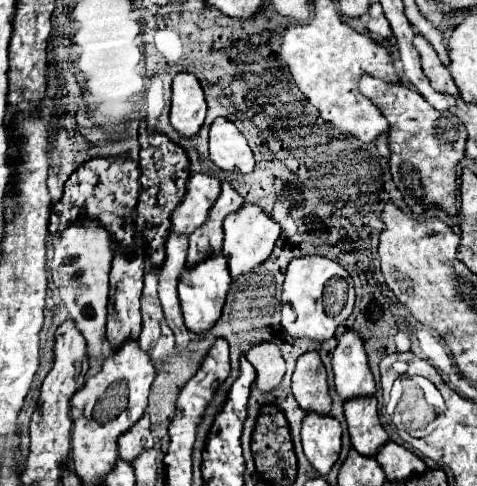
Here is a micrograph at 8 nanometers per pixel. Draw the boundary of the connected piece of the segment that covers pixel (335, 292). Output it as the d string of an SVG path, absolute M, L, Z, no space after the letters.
M321 255L297 257L289 263L287 277L283 283L281 303L283 303L281 325L291 337L327 341L333 337L339 323L345 321L353 311L355 303L353 279L343 265L327 257Z

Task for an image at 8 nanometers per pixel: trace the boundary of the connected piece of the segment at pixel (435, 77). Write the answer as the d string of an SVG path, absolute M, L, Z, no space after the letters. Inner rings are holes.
M415 35L413 45L415 45L415 49L417 49L419 55L421 55L423 71L425 71L425 75L429 77L433 89L437 89L437 91L441 91L441 93L449 93L449 95L453 95L453 97L459 95L457 85L455 85L455 81L453 81L449 69L439 61L437 51L427 43L427 39L421 37L421 35Z

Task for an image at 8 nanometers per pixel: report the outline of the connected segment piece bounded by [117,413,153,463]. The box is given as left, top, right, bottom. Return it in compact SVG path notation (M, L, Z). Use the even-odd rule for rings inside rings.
M145 413L129 431L125 431L119 439L117 439L117 447L119 447L119 457L125 461L133 461L133 457L137 457L141 451L147 451L153 447L153 437L151 437L151 429L149 429L149 415Z

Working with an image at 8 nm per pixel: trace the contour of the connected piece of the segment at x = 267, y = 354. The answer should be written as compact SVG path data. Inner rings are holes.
M263 341L253 345L247 351L247 361L257 371L255 383L261 391L271 391L281 383L285 375L285 359L281 355L281 349L275 343Z

